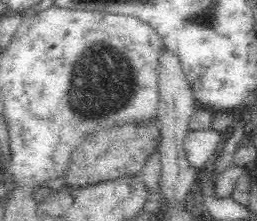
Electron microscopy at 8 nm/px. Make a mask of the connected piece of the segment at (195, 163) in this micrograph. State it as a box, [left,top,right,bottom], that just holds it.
[184,129,225,167]

